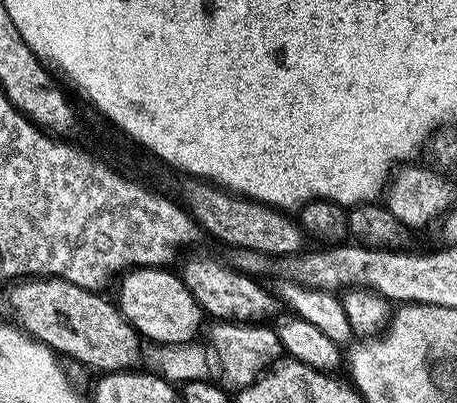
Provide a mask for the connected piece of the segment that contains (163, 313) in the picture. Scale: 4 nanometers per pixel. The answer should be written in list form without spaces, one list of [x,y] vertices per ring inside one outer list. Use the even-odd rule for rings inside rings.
[[[137,267],[126,272],[118,280],[118,283],[119,299],[117,298],[117,306],[119,311],[131,322],[131,326],[139,332],[144,340],[150,341],[152,339],[155,345],[182,345],[181,343],[187,343],[198,333],[199,326],[202,325],[203,319],[205,320],[203,308],[199,306],[191,290],[183,284],[182,278],[176,272],[174,275],[171,269]]]

